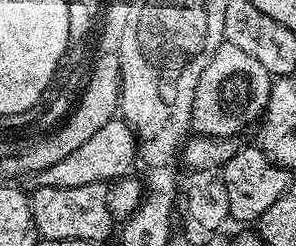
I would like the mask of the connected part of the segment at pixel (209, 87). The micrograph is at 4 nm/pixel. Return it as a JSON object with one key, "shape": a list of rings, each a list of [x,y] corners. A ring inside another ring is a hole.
{"shape":[[[222,43],[199,77],[191,109],[192,130],[198,135],[220,139],[240,136],[240,131],[248,123],[256,124],[265,114],[272,85],[273,79],[267,69],[263,69],[263,65],[255,61],[255,57],[242,53],[236,45]]]}

